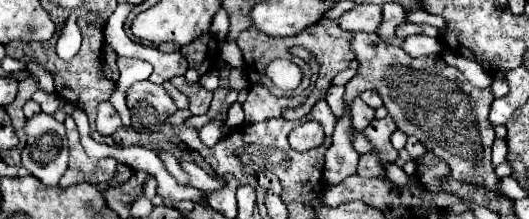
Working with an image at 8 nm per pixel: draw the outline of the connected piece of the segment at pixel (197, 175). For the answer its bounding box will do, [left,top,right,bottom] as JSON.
[178,161,222,191]

